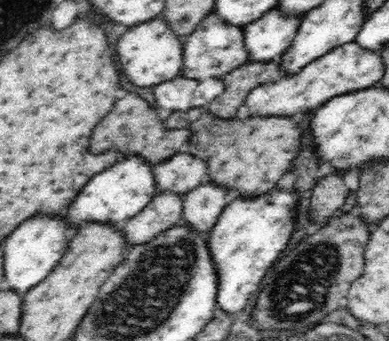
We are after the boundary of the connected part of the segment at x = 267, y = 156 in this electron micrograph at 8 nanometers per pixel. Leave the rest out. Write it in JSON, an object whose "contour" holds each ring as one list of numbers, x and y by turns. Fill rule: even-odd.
{"contour":[[189,109,188,111,177,111,171,113,171,116,166,121,166,127,169,128,183,128,187,127,190,128,190,137,188,139,188,142,185,144,184,150,187,153,190,153,191,155,194,155,195,157,198,157,199,159,202,159,203,161,207,162,208,165,208,176,209,180,213,181,217,184,225,184,226,189,228,189,231,197,227,200,233,200,233,196,257,196,257,195,263,195,264,192,269,191,271,188,275,188,279,184,279,179,283,177,284,173,287,173,287,170,293,166,295,156,297,153,299,153,299,150,301,149,301,135,303,135,303,131,299,129,299,125,297,123,293,123,289,117,279,117,279,116,265,116,265,119,261,119,261,116,253,116,257,117,257,119,229,119,229,120,221,120,220,119,213,119,213,115,209,115,209,113,205,113,205,111,201,111,201,109]]}

